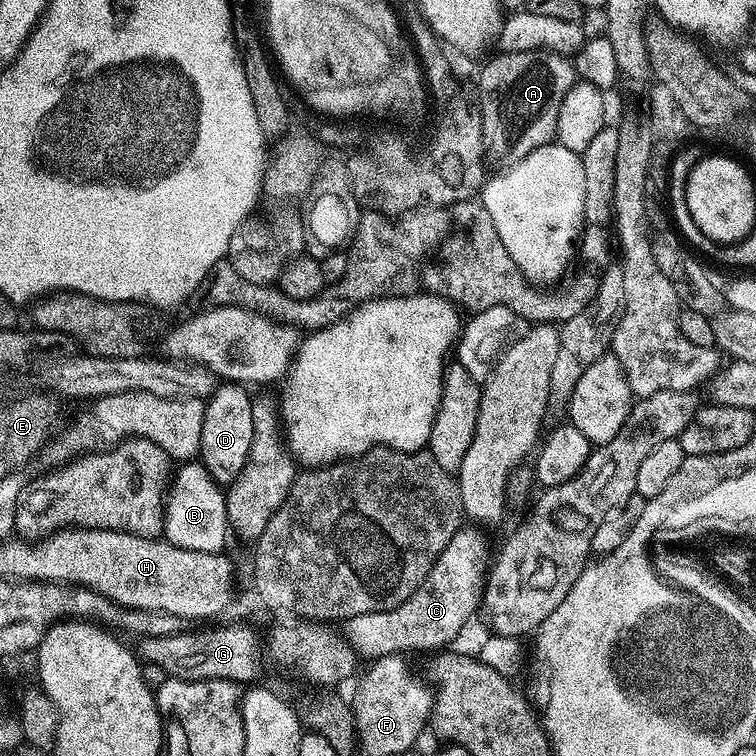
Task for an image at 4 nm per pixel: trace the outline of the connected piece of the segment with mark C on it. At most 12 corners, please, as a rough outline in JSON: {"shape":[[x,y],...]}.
{"shape":[[462,526],[420,588],[343,621],[371,662],[435,653],[477,615],[487,538]]}

